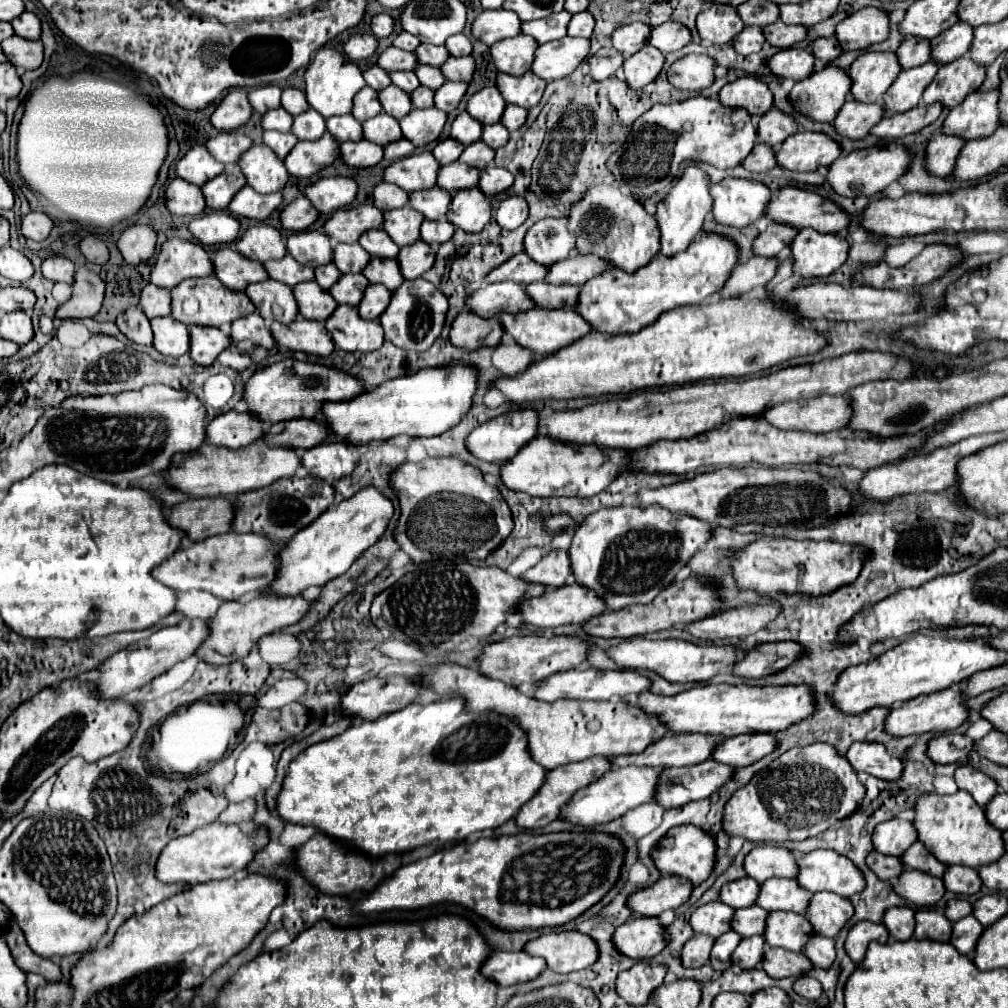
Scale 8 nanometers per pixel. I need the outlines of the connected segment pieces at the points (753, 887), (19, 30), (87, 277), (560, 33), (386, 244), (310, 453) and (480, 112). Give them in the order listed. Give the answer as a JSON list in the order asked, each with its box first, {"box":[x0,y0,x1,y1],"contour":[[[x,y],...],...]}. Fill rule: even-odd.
[{"box":[720,878,760,908],"contour":[[[740,878],[734,882],[728,882],[720,890],[720,902],[728,904],[730,908],[748,908],[756,900],[756,892],[760,892],[760,884],[752,878]]]},{"box":[10,12,40,40],"contour":[[[22,12],[10,24],[14,28],[14,34],[20,38],[26,38],[26,40],[38,40],[40,38],[40,20],[32,12]]]},{"box":[56,268,104,318],"contour":[[[78,268],[70,300],[56,310],[56,318],[92,318],[104,300],[104,280],[88,268]]]},{"box":[522,12,572,44],"contour":[[[558,12],[556,16],[548,16],[544,20],[534,20],[528,24],[522,24],[522,34],[532,36],[538,44],[558,40],[558,38],[566,36],[566,26],[568,26],[570,18],[572,18],[572,14]]]},{"box":[358,228,400,258],"contour":[[[380,228],[376,230],[366,230],[358,244],[370,254],[370,256],[388,256],[388,258],[396,258],[396,252],[400,250],[396,244],[392,244],[392,238],[388,238],[388,234]]]},{"box":[300,440,356,484],"contour":[[[330,440],[330,442],[320,442],[312,448],[308,448],[302,454],[300,462],[302,462],[302,468],[306,470],[306,474],[332,484],[338,478],[348,476],[354,470],[356,456],[348,448],[348,444],[336,444],[334,440]]]},{"box":[466,88,506,124],"contour":[[[482,88],[480,92],[476,92],[474,96],[470,96],[468,104],[466,104],[466,112],[480,120],[482,124],[496,124],[500,122],[500,116],[504,112],[506,104],[504,98],[500,96],[500,92],[496,92],[496,88]]]}]

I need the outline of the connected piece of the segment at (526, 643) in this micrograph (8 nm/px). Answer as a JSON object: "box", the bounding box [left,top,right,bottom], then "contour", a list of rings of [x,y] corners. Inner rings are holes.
{"box":[478,636,588,686],"contour":[[[514,636],[486,644],[478,656],[478,666],[490,680],[520,686],[522,682],[540,682],[556,672],[578,666],[584,660],[586,650],[588,646],[576,636],[554,636],[550,640],[544,636]]]}

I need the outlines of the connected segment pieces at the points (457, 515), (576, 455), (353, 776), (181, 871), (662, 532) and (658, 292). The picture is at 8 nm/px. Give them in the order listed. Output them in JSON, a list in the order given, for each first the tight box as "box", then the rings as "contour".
[{"box":[390,458,512,564],"contour":[[[426,458],[418,464],[404,462],[390,474],[390,488],[400,500],[394,540],[416,564],[444,552],[484,560],[512,532],[512,514],[500,492],[484,482],[478,468],[462,460]]]},{"box":[500,436,620,496],"contour":[[[536,436],[528,444],[524,444],[514,458],[500,466],[500,478],[508,490],[524,492],[530,496],[594,496],[608,488],[608,484],[618,476],[620,468],[616,468],[616,460],[620,460],[620,448],[608,448],[604,452],[596,452],[596,448],[576,448],[576,444],[558,444],[558,440],[548,440],[548,436]]]},{"box":[276,700,546,858],"contour":[[[440,700],[440,702],[432,702],[428,706],[410,704],[404,710],[382,716],[376,722],[362,722],[358,726],[354,724],[344,734],[334,736],[334,738],[324,740],[324,742],[318,742],[318,744],[302,750],[290,762],[282,790],[276,798],[276,810],[284,822],[292,822],[292,824],[300,824],[300,826],[312,826],[318,832],[324,832],[326,836],[330,836],[332,840],[346,844],[350,850],[358,850],[358,852],[364,852],[366,856],[380,858],[380,856],[396,854],[396,852],[410,852],[414,848],[428,846],[432,842],[446,846],[446,844],[464,840],[472,832],[498,828],[506,820],[514,818],[516,812],[522,808],[522,804],[526,804],[538,792],[540,784],[544,782],[544,774],[546,774],[546,770],[540,768],[540,764],[536,764],[528,756],[524,732],[520,732],[520,728],[512,720],[508,720],[506,716],[492,716],[492,712],[468,714],[468,712],[464,712],[464,708],[460,708],[460,700]]]},{"box":[156,824,268,884],"contour":[[[208,824],[192,834],[174,838],[166,844],[166,848],[160,852],[156,860],[156,878],[164,884],[202,884],[210,880],[224,880],[232,874],[246,868],[246,864],[254,858],[254,854],[268,844],[268,832],[266,828],[252,830],[250,834],[240,832],[234,824]]]},{"box":[568,506,712,610],"contour":[[[616,506],[588,516],[576,530],[568,550],[574,582],[596,592],[608,610],[652,602],[676,576],[676,572],[708,542],[712,526],[676,516],[664,508]]]},{"box":[574,232,738,332],"contour":[[[700,232],[688,250],[680,252],[680,256],[672,256],[672,260],[654,256],[650,264],[638,268],[632,274],[616,272],[616,268],[610,268],[608,272],[594,276],[580,288],[574,310],[598,332],[638,332],[668,310],[692,304],[700,306],[710,300],[718,300],[724,280],[728,280],[732,268],[736,266],[736,252],[738,248],[732,240],[720,234]]]}]

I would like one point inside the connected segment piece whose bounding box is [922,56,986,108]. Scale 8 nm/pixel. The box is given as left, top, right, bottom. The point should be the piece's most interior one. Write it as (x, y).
(954, 82)

